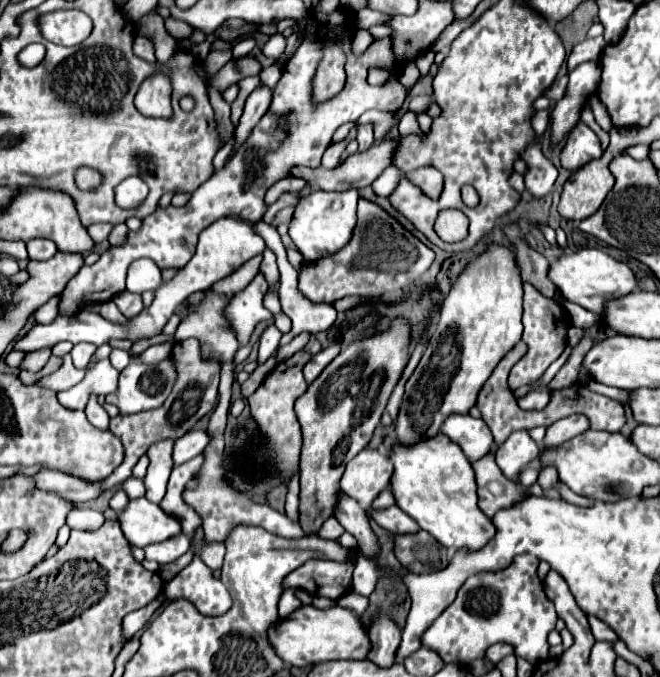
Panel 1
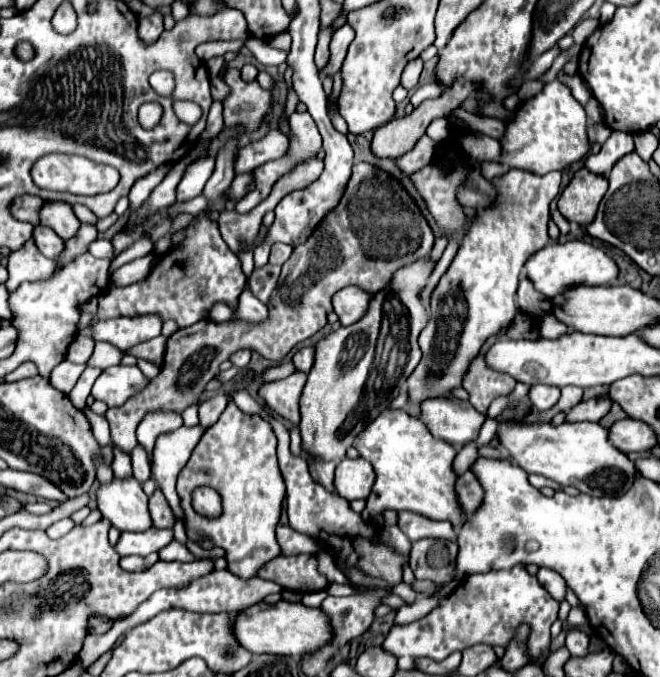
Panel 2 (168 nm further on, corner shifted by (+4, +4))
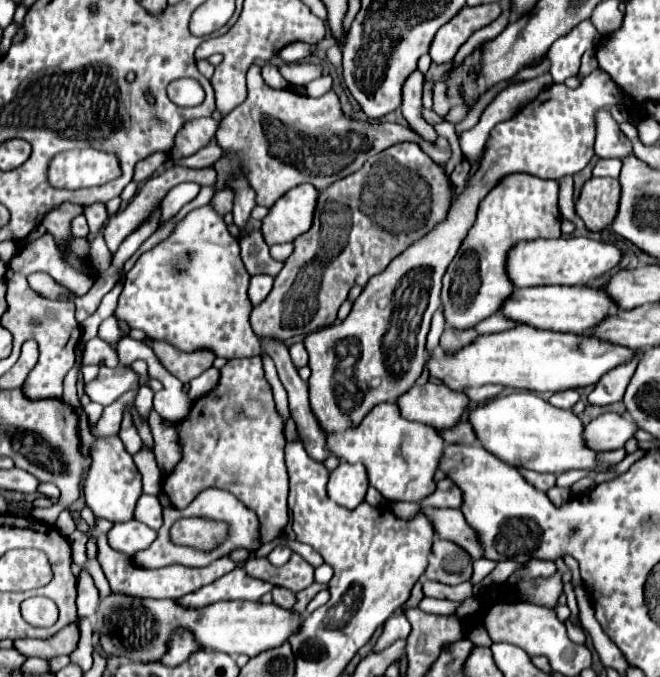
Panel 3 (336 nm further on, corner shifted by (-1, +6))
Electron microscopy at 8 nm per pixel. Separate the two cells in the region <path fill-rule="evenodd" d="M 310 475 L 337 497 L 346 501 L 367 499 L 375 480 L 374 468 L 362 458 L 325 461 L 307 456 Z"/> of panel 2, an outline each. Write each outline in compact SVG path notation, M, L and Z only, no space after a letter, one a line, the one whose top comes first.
M307 456L307 462L312 478L317 481L317 483L323 485L327 490L330 490L334 496L337 496L333 486L337 462L325 461L313 456Z
M362 458L337 462L333 481L337 497L346 501L367 499L375 480L374 468Z

